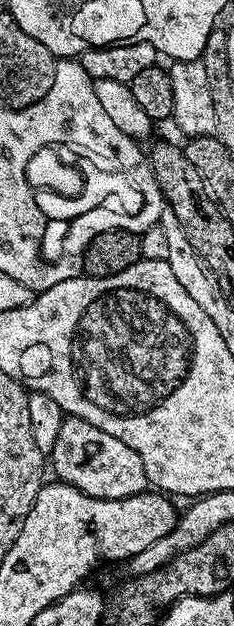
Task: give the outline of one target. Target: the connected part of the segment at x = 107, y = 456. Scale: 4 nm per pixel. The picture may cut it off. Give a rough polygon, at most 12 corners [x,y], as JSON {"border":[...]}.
{"border":[[63,417],[48,462],[88,496],[148,490],[124,440]]}

